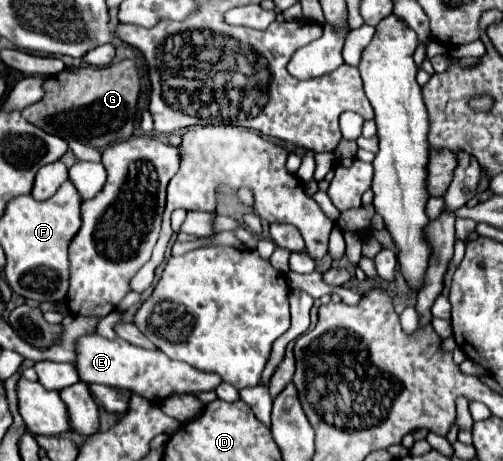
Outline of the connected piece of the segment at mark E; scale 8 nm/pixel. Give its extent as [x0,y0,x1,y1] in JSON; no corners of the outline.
[76,335,222,403]

